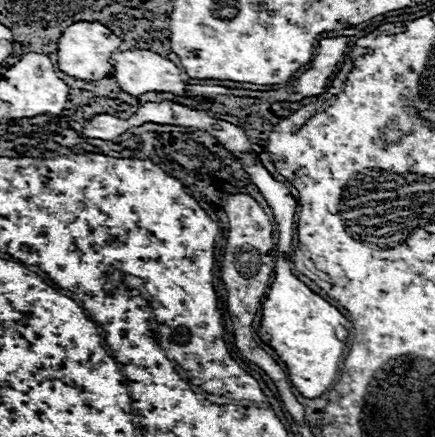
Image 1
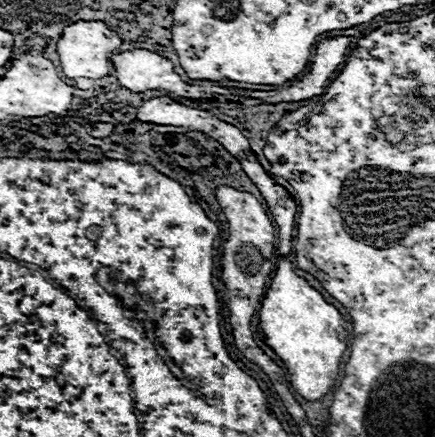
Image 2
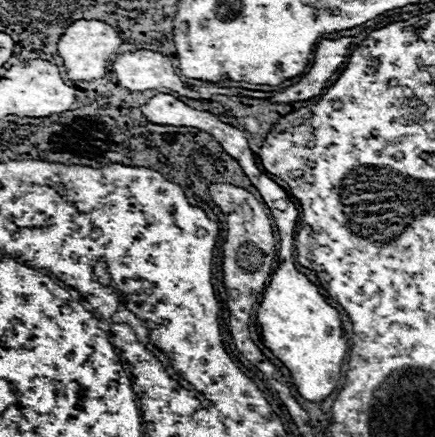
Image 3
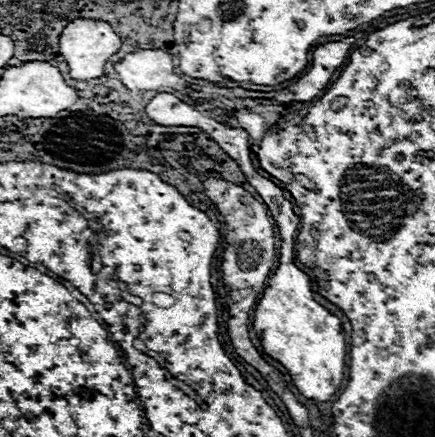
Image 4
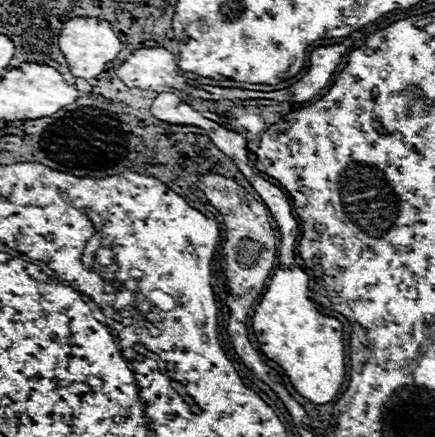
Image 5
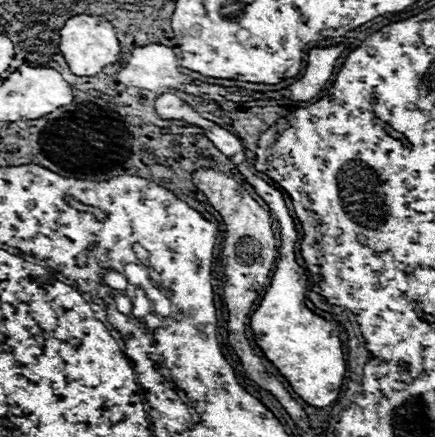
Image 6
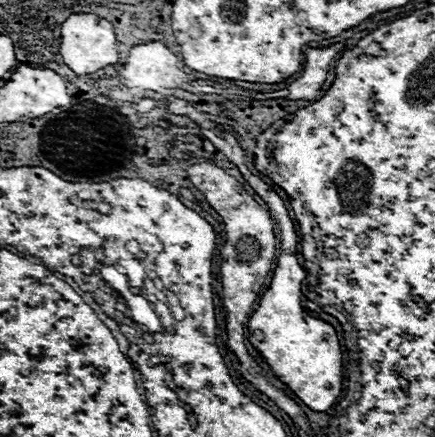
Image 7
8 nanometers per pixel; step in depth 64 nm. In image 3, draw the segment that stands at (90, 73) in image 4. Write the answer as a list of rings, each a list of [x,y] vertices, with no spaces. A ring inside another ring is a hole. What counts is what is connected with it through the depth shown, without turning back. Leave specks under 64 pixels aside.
[[[76,20],[70,24],[58,42],[58,54],[66,66],[66,78],[78,82],[78,80],[96,80],[106,76],[106,66],[110,54],[116,52],[116,48],[122,44],[122,38],[114,32],[112,26],[100,22],[100,20]]]

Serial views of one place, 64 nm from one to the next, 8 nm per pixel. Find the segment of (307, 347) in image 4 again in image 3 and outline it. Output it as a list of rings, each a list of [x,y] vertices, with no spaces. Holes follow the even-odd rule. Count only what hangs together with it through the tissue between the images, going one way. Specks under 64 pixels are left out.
[[[282,260],[278,264],[270,286],[262,296],[256,318],[258,326],[262,328],[264,346],[270,348],[274,356],[292,372],[298,394],[310,402],[330,396],[340,380],[342,358],[348,350],[348,344],[342,336],[340,314],[336,308],[324,302],[316,286],[306,276],[294,272],[292,260]]]

